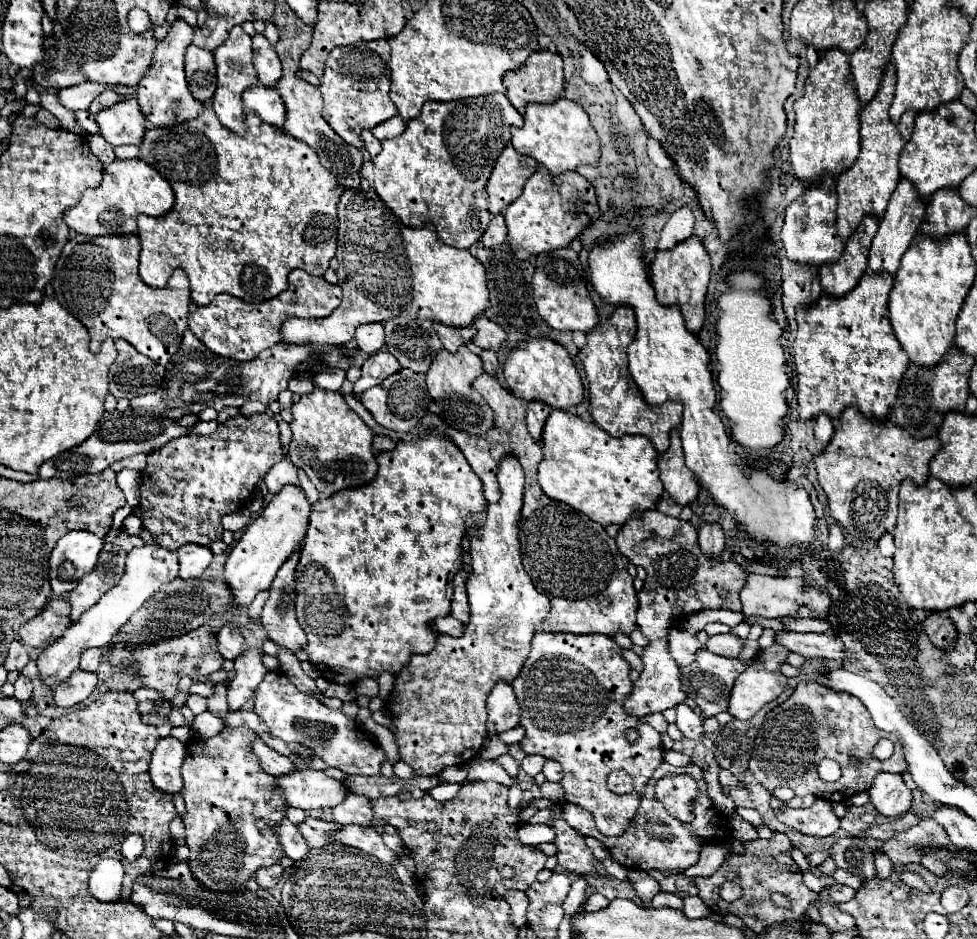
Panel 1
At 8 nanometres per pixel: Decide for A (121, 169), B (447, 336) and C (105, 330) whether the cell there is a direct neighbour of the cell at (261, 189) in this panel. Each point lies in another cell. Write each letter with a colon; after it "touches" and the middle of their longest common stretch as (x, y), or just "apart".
A: touches (172, 190)
B: apart
C: touches (167, 280)

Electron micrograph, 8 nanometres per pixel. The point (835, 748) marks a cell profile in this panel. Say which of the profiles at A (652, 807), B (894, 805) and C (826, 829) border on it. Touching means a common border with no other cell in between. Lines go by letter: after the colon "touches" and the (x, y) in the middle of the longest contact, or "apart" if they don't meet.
A: apart
B: touches (878, 773)
C: touches (824, 799)

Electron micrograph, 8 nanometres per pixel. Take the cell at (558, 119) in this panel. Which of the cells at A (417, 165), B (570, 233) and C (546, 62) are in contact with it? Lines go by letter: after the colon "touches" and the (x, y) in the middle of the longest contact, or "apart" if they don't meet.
A: touches (516, 126)
B: touches (555, 175)
C: touches (540, 103)

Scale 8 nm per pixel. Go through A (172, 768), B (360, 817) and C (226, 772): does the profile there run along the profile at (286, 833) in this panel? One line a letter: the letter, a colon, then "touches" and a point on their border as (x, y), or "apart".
A: apart
B: apart
C: touches (278, 837)

